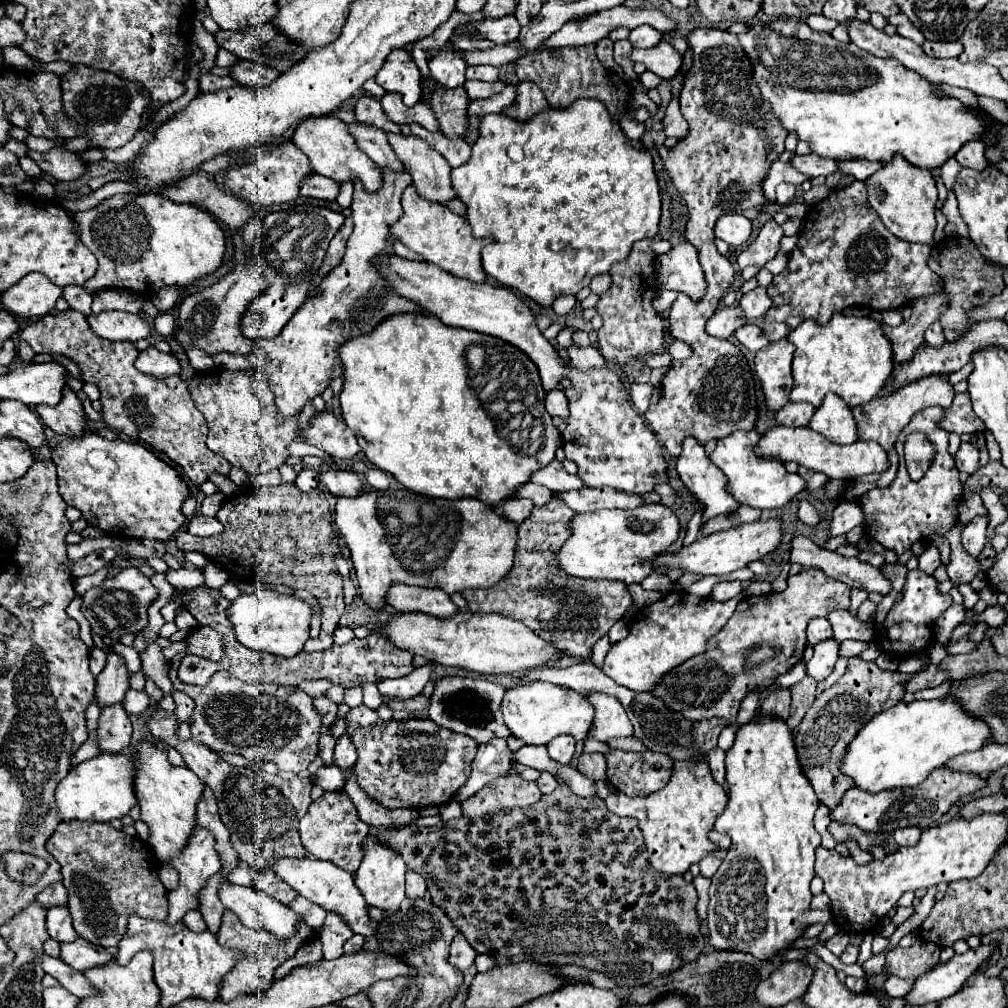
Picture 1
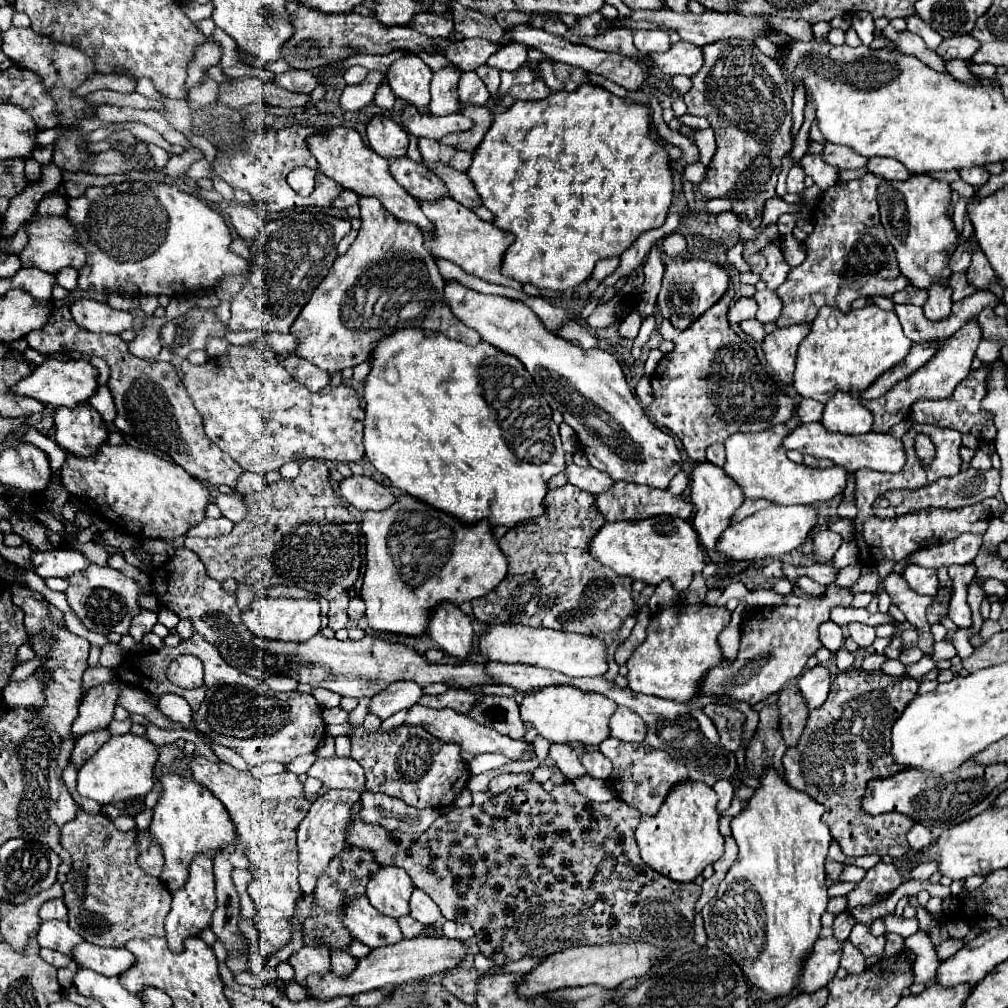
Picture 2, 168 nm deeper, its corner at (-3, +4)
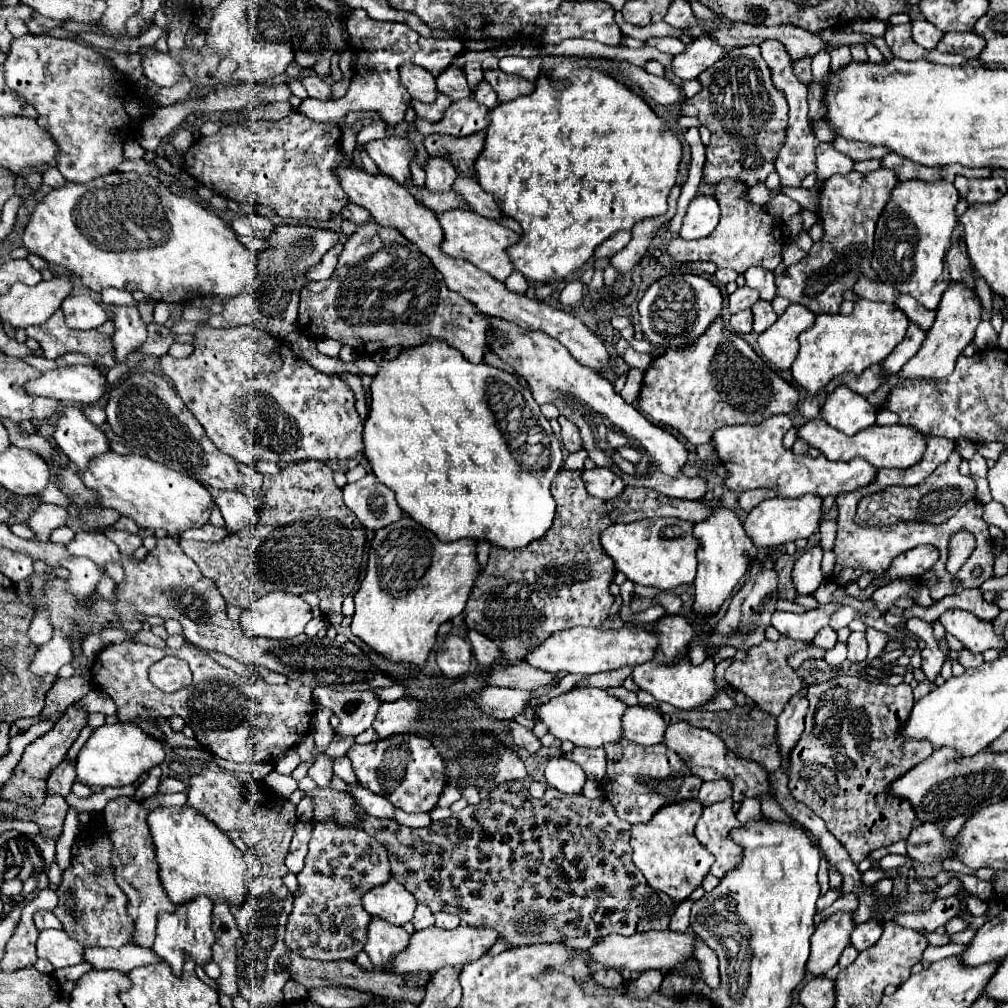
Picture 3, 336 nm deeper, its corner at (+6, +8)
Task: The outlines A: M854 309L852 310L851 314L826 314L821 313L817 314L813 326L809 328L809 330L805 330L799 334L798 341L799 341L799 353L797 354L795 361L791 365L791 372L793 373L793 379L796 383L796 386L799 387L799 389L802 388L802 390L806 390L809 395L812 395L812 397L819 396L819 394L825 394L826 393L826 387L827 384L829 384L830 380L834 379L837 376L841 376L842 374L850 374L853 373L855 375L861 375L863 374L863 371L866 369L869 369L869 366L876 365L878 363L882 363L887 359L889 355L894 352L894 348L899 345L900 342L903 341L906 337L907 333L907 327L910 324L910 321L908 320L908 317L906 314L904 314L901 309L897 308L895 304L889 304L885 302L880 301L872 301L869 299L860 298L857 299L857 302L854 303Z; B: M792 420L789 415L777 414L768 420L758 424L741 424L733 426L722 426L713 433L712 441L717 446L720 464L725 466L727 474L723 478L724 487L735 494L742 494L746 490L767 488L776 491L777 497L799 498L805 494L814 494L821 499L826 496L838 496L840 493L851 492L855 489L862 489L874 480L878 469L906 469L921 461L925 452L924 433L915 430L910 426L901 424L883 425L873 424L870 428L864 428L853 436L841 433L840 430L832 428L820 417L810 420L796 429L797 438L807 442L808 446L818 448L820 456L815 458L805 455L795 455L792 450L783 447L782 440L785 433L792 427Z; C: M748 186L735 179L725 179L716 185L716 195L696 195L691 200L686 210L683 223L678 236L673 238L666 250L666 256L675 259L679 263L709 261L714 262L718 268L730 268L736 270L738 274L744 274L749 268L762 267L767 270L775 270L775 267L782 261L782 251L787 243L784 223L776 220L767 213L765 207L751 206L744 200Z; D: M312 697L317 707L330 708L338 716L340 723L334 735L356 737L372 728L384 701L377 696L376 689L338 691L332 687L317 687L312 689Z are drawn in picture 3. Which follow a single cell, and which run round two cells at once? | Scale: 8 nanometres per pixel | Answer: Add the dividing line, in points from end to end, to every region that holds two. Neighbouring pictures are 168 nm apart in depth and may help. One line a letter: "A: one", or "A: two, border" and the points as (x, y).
A: one
B: two, border (821, 454), (832, 460), (863, 457), (877, 469)
C: two, border (715, 196), (720, 216), (712, 231), (705, 236), (692, 239), (685, 239), (679, 234)
D: one

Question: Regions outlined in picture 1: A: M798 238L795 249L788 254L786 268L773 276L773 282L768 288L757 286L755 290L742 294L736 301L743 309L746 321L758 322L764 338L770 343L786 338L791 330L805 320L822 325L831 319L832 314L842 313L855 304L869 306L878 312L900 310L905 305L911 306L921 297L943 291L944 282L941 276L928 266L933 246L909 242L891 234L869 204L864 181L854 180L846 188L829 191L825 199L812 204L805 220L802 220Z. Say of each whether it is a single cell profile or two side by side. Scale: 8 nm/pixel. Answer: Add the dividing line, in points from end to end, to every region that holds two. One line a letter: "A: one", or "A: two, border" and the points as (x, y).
A: two, border (766, 288), (771, 304), (758, 322)

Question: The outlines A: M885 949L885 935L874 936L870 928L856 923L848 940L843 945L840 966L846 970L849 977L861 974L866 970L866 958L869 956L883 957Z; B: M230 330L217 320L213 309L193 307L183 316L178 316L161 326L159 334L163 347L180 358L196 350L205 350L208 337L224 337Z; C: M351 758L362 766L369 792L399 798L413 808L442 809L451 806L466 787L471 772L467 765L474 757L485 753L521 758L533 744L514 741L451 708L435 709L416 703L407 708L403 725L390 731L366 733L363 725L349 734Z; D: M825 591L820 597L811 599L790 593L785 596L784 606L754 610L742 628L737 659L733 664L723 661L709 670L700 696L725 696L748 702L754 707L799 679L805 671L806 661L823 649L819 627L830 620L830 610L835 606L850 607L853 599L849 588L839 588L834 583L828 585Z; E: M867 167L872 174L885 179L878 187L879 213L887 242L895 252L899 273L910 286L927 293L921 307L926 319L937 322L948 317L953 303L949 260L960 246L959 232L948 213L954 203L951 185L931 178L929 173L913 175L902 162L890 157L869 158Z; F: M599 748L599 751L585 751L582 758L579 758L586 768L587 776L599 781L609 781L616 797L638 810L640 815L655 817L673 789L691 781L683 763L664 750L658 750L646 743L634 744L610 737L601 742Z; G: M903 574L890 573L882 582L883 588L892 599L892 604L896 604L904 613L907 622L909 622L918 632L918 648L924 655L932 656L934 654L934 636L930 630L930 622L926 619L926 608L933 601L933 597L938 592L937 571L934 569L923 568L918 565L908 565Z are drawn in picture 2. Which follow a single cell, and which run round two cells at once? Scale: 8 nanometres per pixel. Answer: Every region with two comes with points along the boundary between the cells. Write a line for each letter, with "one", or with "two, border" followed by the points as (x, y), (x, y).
A: two, border (847, 940), (857, 949), (865, 958)
B: one
C: two, border (403, 725), (419, 725), (439, 740), (454, 743), (460, 750), (459, 755), (466, 765)
D: one
E: two, border (913, 176), (904, 180), (885, 180)
F: two, border (599, 752), (611, 762), (612, 769), (609, 780)
G: two, border (902, 574), (903, 580), (912, 590), (932, 597)

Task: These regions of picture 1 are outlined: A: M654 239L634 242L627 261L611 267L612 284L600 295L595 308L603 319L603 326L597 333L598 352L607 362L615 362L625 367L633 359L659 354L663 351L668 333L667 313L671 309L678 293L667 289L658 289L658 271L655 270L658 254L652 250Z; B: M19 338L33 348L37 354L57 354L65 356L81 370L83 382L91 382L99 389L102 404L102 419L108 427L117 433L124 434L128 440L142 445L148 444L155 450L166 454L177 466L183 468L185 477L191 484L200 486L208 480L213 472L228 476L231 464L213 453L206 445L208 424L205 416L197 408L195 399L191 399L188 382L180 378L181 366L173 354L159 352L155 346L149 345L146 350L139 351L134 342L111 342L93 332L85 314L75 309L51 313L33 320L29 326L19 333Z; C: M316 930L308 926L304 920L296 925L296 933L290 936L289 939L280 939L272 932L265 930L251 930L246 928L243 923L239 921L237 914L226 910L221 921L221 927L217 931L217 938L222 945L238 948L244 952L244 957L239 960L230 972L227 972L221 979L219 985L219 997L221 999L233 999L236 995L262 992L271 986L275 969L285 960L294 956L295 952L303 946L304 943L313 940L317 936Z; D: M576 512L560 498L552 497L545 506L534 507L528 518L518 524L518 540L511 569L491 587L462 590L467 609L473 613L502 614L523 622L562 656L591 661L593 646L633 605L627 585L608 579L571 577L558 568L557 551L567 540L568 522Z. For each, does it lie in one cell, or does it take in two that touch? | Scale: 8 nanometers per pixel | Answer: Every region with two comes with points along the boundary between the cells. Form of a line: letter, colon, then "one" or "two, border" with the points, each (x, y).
A: two, border (658, 289), (652, 300), (652, 305), (658, 311), (666, 314)
B: two, border (139, 351), (134, 365), (141, 372), (157, 378), (179, 376)
C: one
D: one

